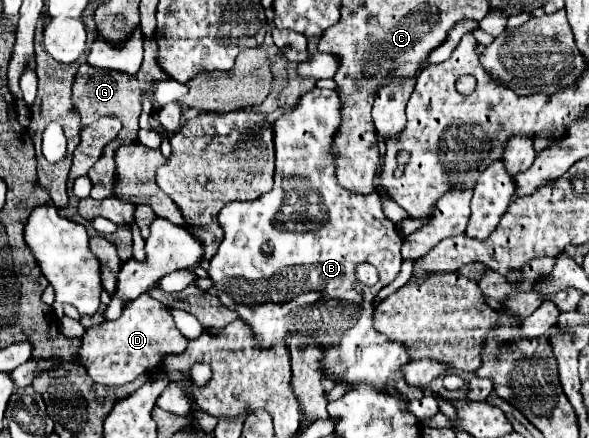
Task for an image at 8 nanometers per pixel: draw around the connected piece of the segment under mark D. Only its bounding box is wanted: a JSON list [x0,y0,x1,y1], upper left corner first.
[76,293,188,385]

